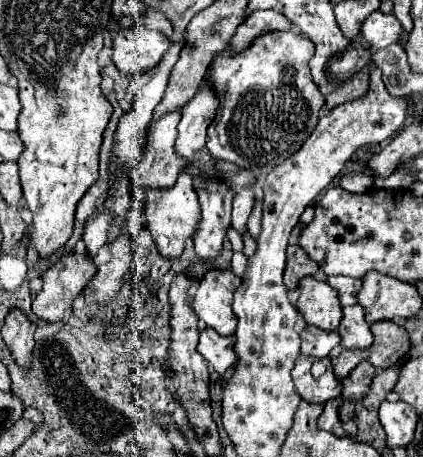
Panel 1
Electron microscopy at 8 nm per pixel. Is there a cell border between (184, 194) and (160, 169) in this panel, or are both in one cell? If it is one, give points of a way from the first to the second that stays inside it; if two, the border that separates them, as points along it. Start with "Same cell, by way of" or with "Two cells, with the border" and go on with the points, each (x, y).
Two cells, with the border (143, 202), (145, 200), (145, 190), (153, 188), (169, 189), (170, 187), (173, 187), (176, 184), (180, 171), (185, 170)

